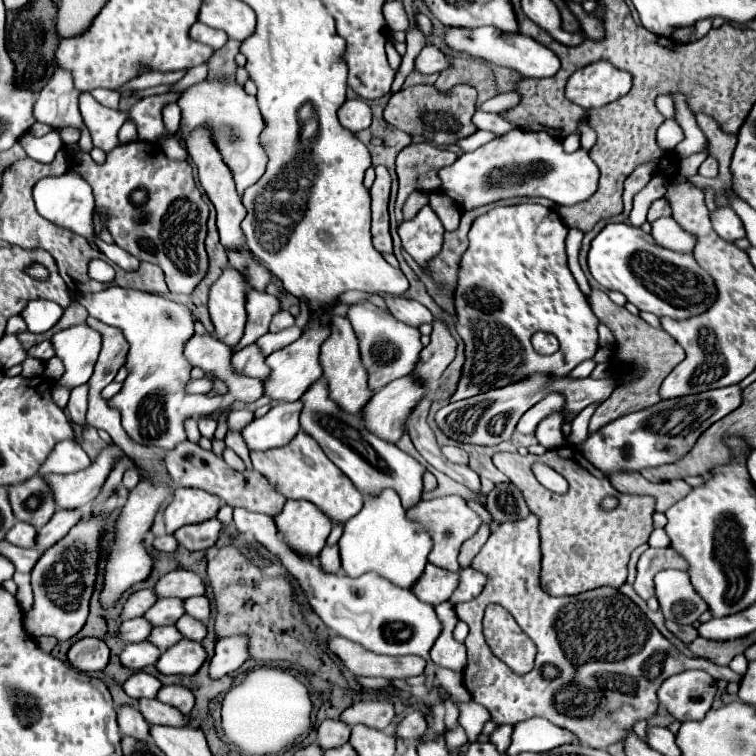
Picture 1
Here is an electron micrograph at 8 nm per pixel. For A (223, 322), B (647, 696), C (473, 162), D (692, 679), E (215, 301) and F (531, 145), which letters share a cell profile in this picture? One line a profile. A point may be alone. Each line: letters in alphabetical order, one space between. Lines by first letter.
A E
B
C F
D

